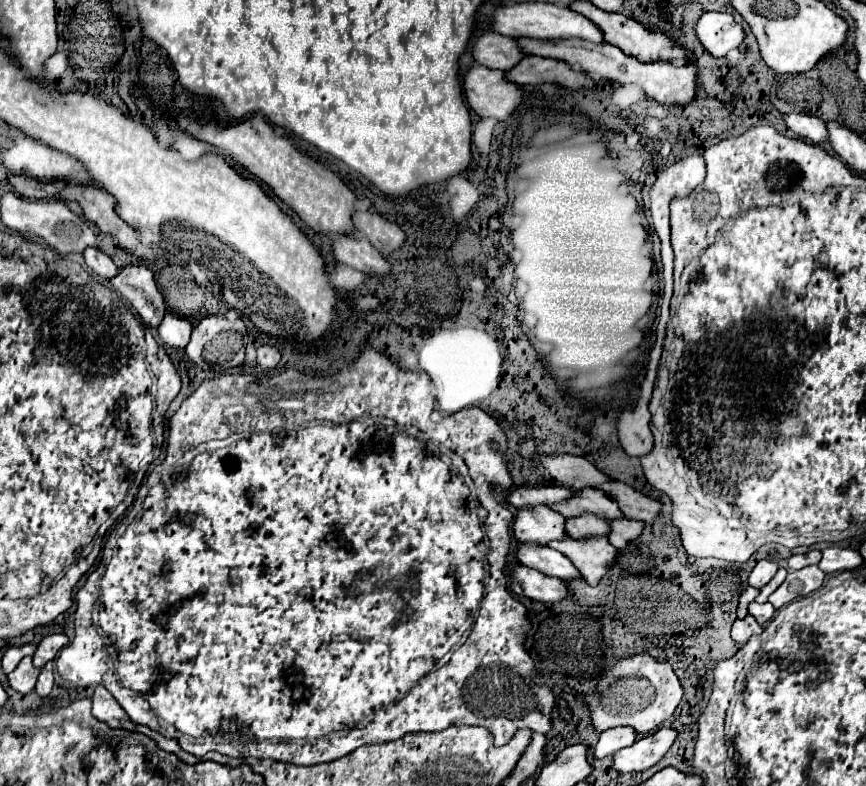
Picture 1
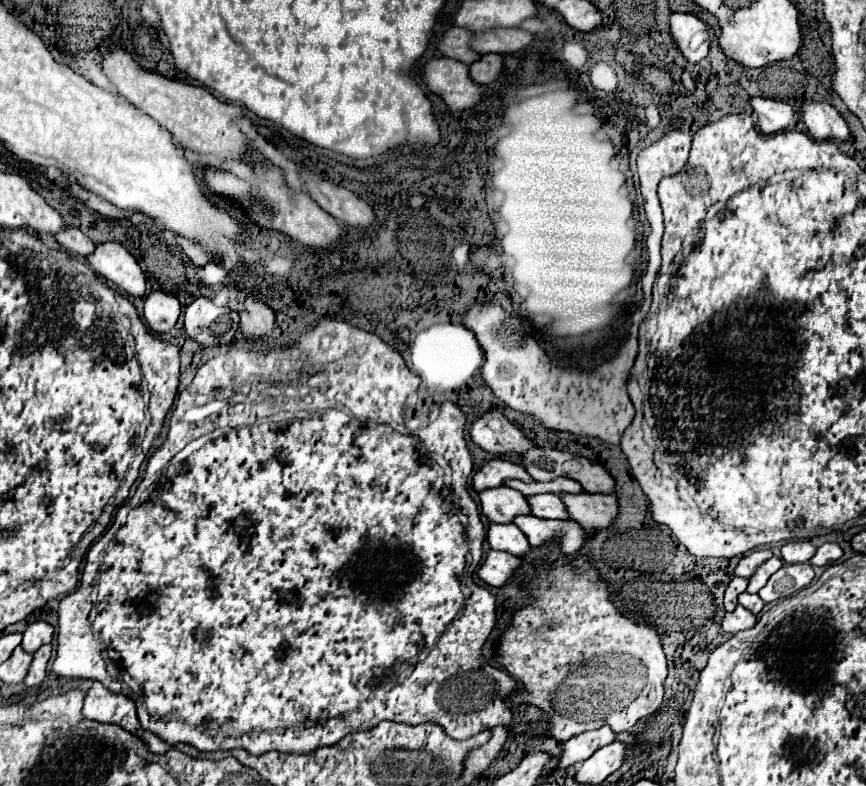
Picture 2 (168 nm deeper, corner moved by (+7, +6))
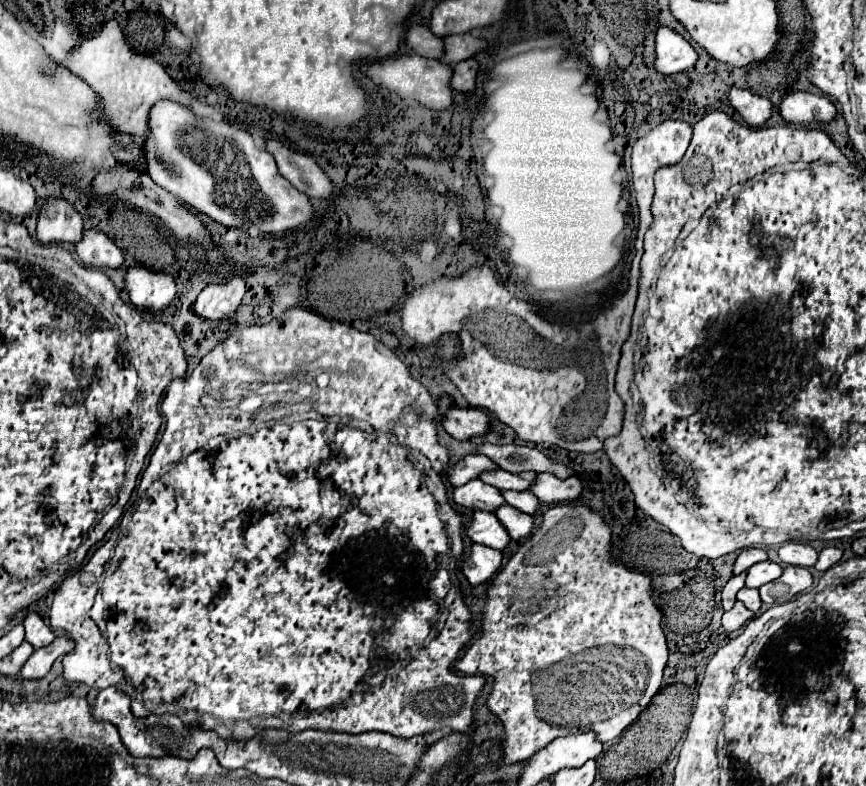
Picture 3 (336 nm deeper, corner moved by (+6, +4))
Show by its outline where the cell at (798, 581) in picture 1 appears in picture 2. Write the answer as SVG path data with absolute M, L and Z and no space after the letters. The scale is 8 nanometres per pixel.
M784 564L776 574L770 576L768 584L758 592L764 602L788 598L798 590L806 588L814 580L814 568L806 564Z

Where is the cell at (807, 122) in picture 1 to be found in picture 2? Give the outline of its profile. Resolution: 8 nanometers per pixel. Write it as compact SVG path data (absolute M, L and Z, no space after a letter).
M754 96L750 98L750 106L756 112L756 128L760 130L760 134L786 130L794 120L798 120L798 114L782 100Z

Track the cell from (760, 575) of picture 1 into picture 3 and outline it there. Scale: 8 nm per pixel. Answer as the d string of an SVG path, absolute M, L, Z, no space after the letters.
M747 548L747 550L743 550L743 552L737 556L733 574L741 574L741 572L749 570L753 564L763 562L763 560L767 560L767 552L765 552L763 548Z

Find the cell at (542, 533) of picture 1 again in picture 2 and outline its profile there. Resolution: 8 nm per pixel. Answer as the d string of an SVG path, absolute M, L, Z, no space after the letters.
M508 486L486 488L484 492L478 494L478 498L482 514L492 522L506 524L512 522L516 514L530 514L528 500Z

